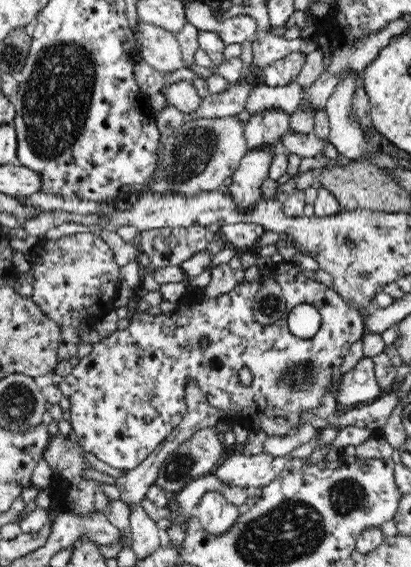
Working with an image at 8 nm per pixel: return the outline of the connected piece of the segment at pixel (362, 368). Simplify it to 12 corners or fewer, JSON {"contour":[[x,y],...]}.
{"contour":[[365,355],[341,376],[338,402],[354,408],[385,392]]}

